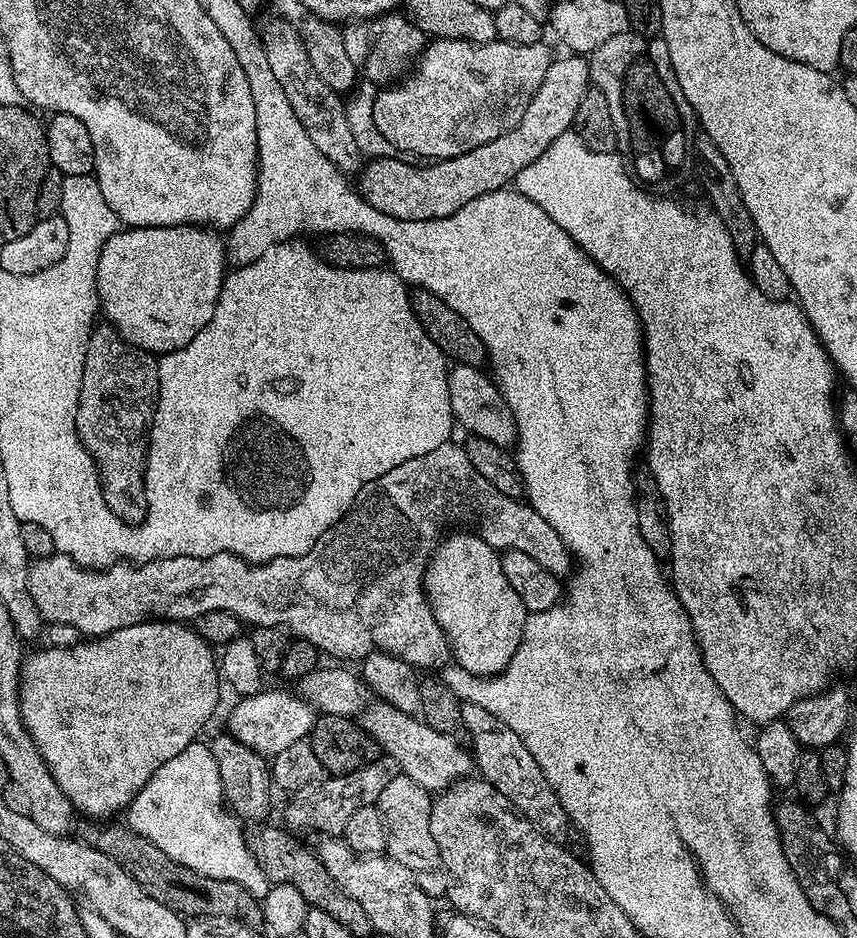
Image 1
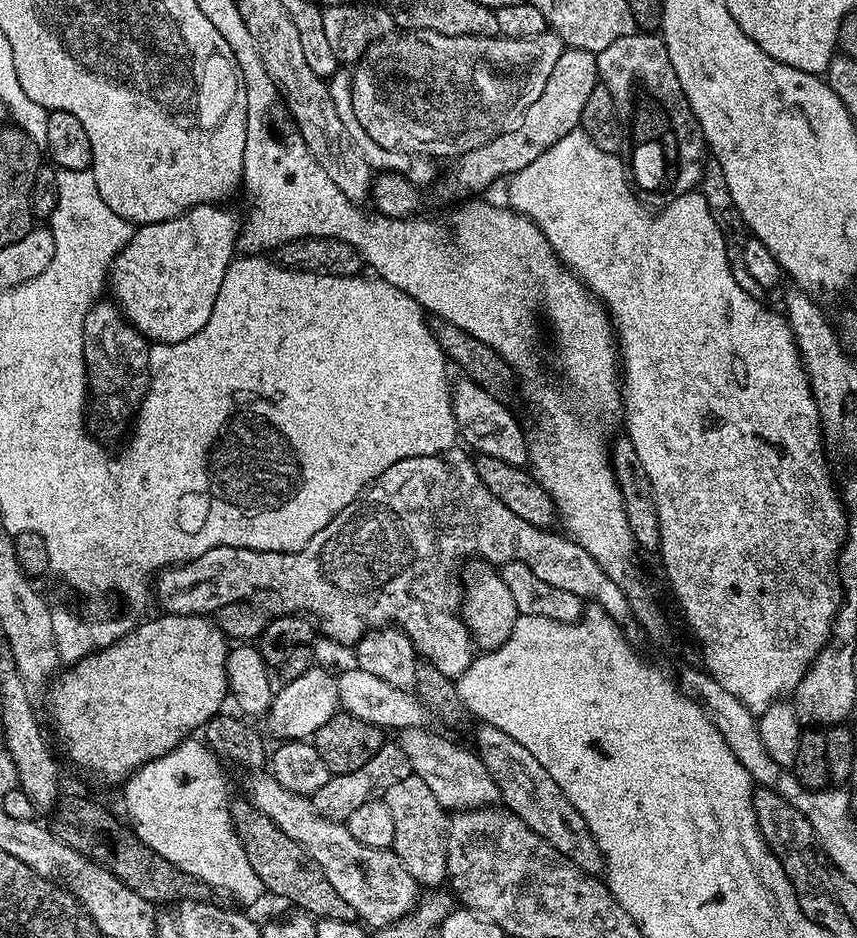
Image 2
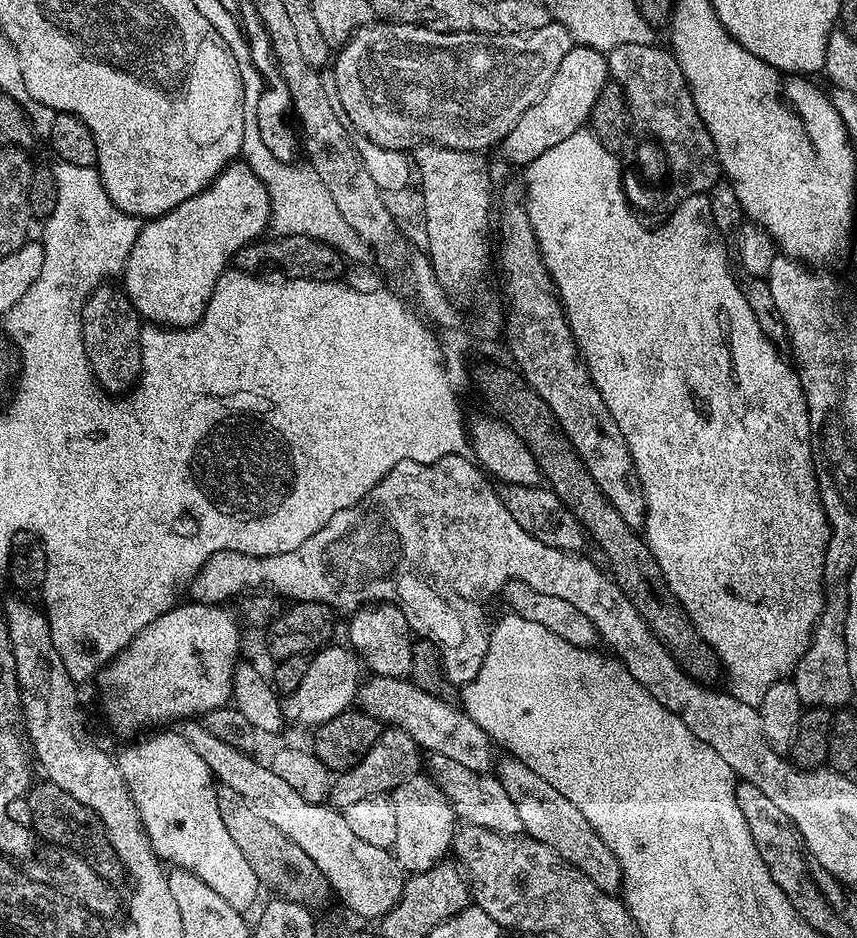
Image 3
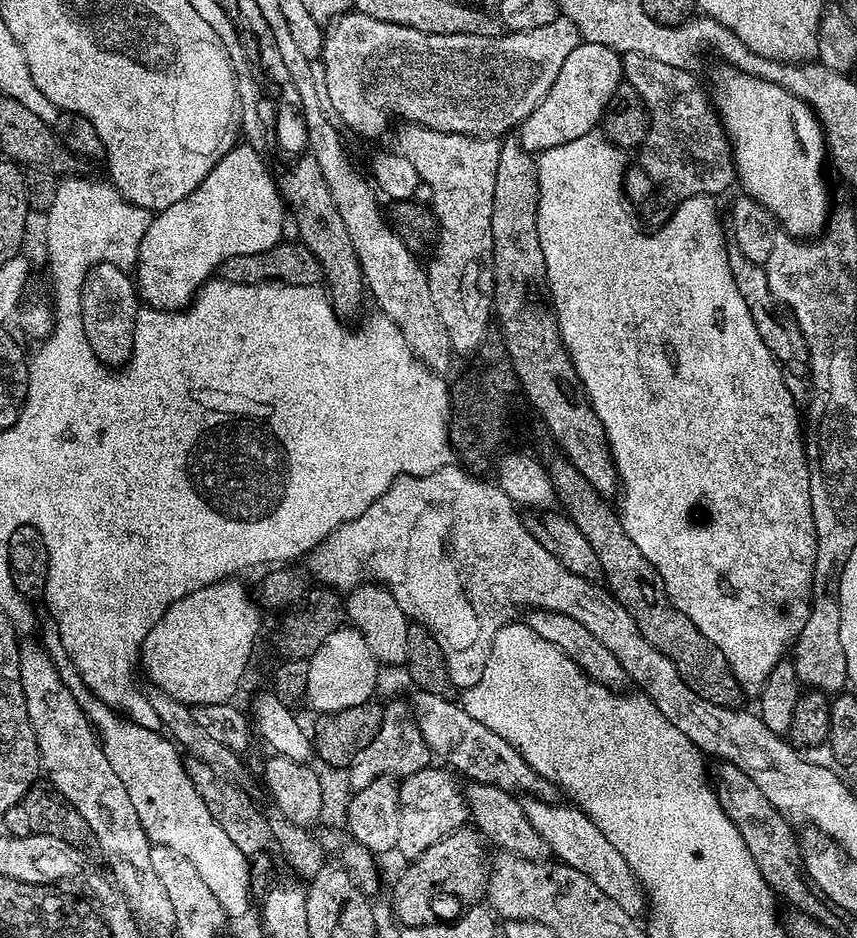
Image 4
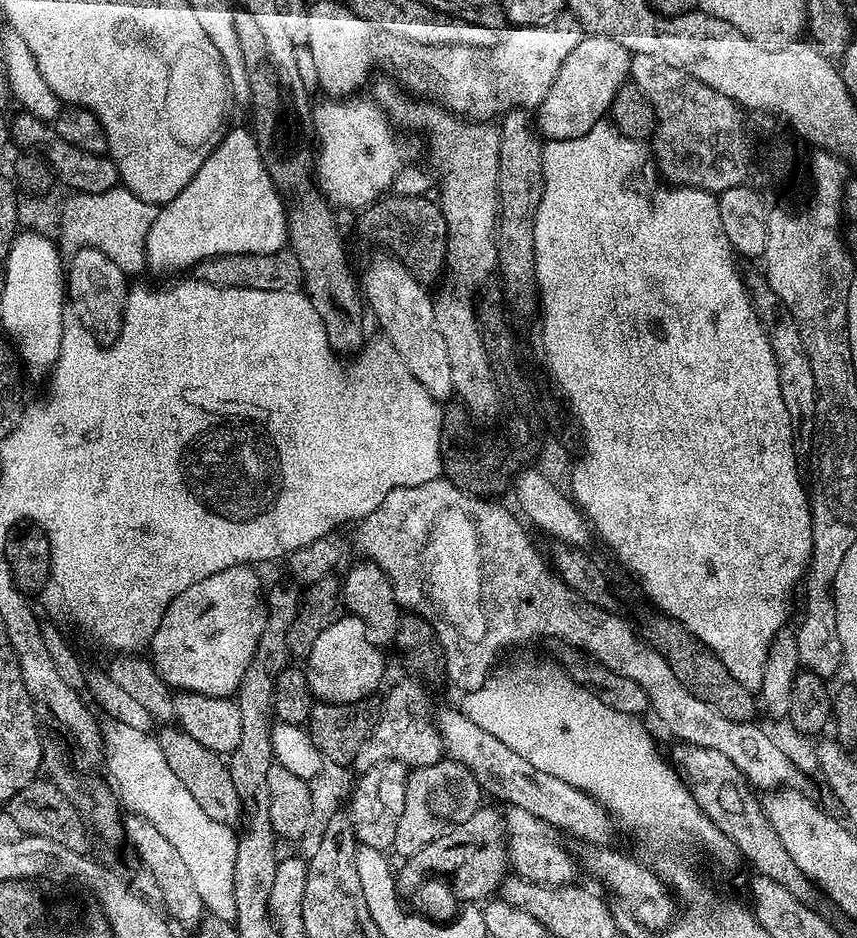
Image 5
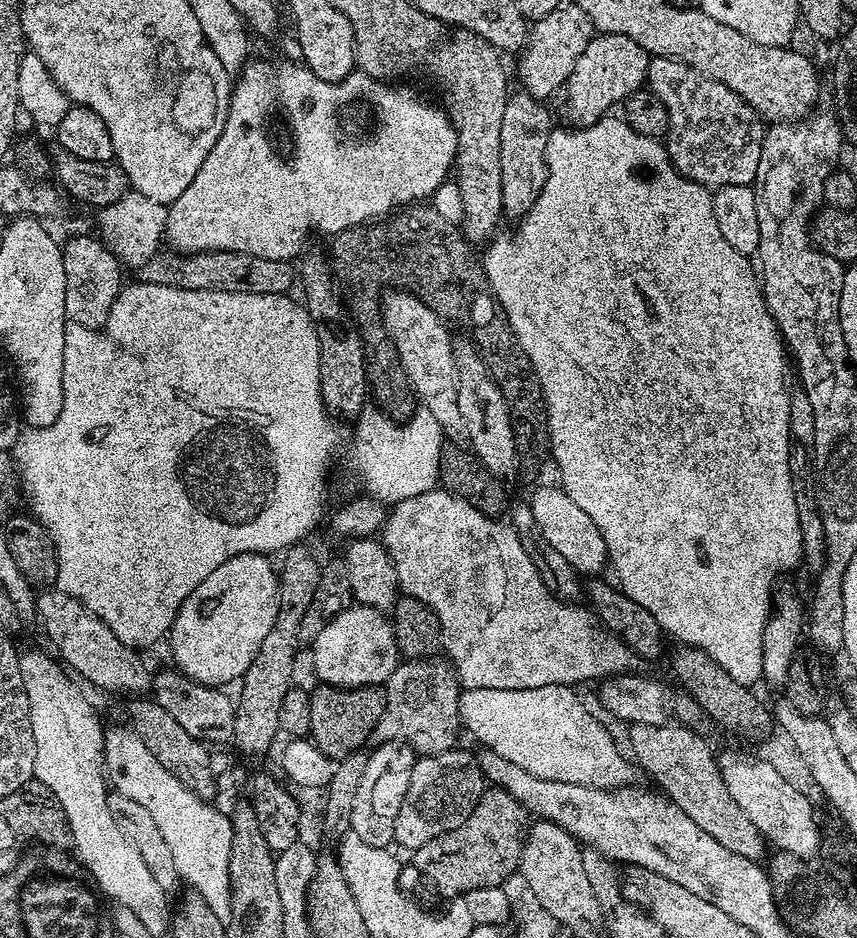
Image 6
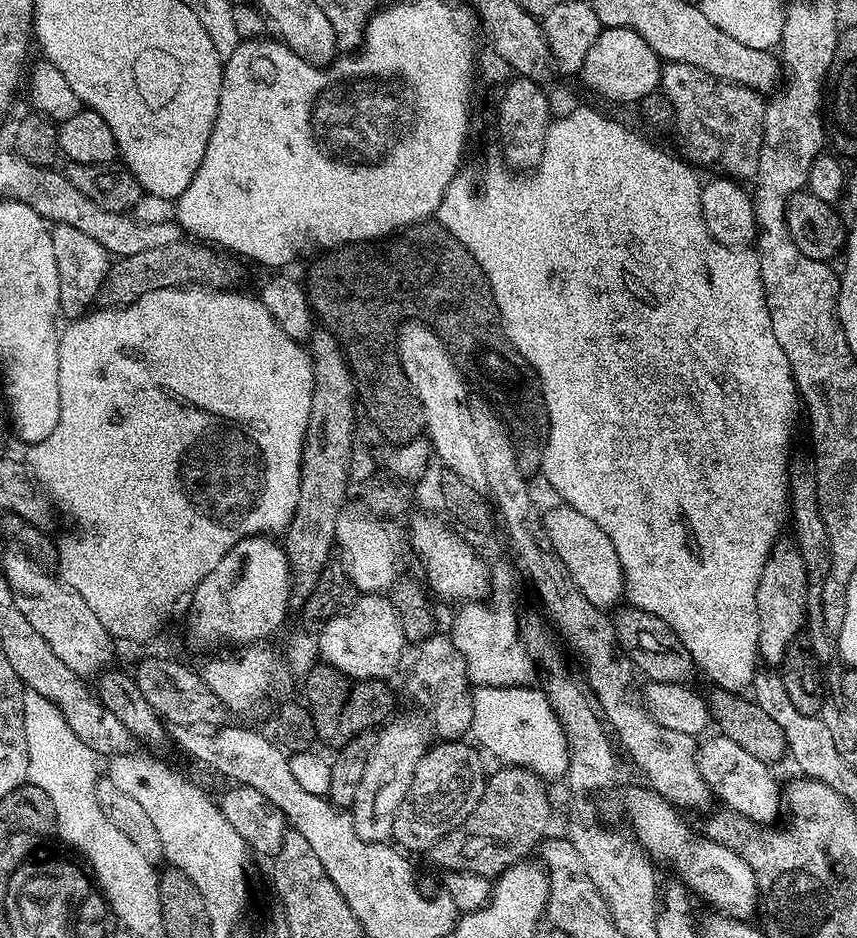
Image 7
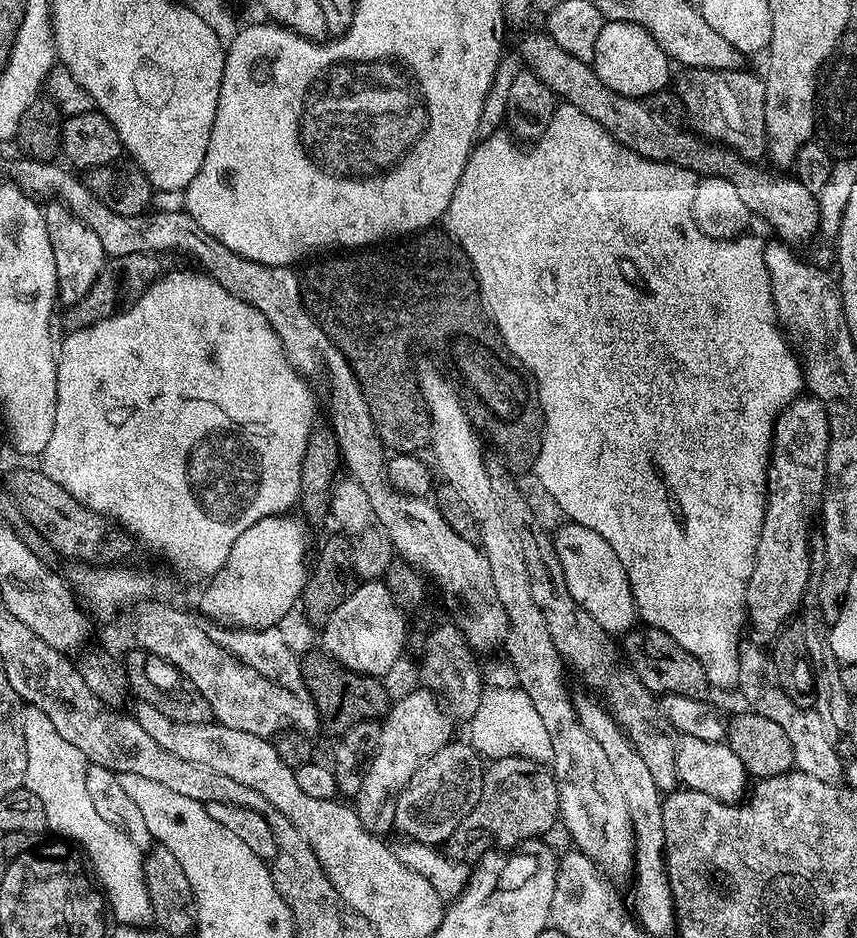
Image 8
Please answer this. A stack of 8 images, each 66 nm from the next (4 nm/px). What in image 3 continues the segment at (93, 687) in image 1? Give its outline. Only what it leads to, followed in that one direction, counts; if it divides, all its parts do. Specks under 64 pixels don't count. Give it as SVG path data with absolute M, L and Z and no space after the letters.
M177 603L166 614L154 618L154 622L138 633L126 650L119 652L100 669L98 683L104 691L104 712L118 731L136 732L139 728L155 729L157 726L171 725L168 724L171 720L180 722L185 718L202 718L210 710L225 707L232 700L232 679L241 659L241 625L232 612L233 617L227 612L227 607L187 603Z

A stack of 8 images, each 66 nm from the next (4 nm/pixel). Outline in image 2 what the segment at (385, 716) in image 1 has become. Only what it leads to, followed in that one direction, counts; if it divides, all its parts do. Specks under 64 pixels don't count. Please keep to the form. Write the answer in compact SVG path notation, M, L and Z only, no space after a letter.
M427 727L406 728L399 733L398 745L410 760L412 775L422 778L422 782L434 790L434 798L438 798L440 805L453 813L495 805L500 800L500 791L494 778L490 778L490 770L482 766L475 751L428 731Z

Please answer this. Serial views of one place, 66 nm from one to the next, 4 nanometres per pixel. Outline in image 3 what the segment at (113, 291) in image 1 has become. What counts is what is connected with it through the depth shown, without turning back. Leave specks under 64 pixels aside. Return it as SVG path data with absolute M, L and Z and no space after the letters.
M243 162L222 169L216 181L194 198L186 198L165 216L149 219L130 250L122 287L136 312L149 325L189 328L201 318L218 278L245 245L258 238L260 224L270 218L266 186Z

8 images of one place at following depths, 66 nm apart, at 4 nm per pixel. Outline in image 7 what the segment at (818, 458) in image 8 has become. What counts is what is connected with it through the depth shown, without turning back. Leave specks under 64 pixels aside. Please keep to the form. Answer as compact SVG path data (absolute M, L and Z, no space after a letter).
M777 543L773 548L766 566L762 570L762 578L758 578L756 591L756 609L758 610L758 650L759 659L765 665L779 666L784 661L786 650L797 639L796 636L804 628L804 615L810 611L808 602L808 575L806 566L802 566L802 554L795 543Z

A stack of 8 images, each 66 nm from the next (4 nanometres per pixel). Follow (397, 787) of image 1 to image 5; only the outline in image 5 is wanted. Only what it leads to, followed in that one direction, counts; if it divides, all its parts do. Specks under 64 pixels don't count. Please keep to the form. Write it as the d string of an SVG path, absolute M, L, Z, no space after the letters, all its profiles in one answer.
M440 759L432 766L422 766L413 768L409 771L408 781L406 782L406 806L402 806L402 818L398 818L398 834L394 834L395 851L401 852L401 857L407 858L414 855L422 846L434 842L434 838L445 831L449 826L470 818L482 806L482 793L474 774L462 766L462 762Z

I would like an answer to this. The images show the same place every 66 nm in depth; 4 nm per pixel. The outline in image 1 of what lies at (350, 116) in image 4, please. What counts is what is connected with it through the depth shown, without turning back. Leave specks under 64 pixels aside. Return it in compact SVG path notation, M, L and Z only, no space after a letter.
M433 39L418 57L416 76L405 75L389 87L393 87L389 92L375 93L371 101L373 122L383 138L415 152L437 156L456 152L466 154L478 146L486 146L486 142L494 142L494 138L514 130L522 122L526 106L530 106L534 94L538 94L538 86L542 86L542 78L546 78L546 70L550 70L554 59L554 52L546 45L541 42L518 46L498 39L485 44L475 44L469 40Z

